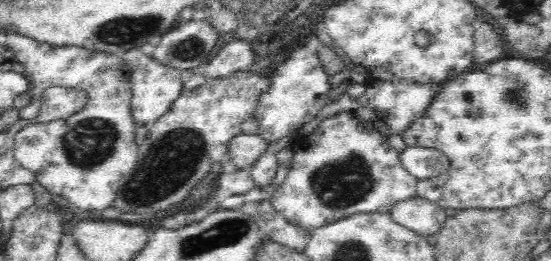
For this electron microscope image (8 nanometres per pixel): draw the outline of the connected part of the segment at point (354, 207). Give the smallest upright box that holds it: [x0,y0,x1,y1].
[270,112,420,234]

